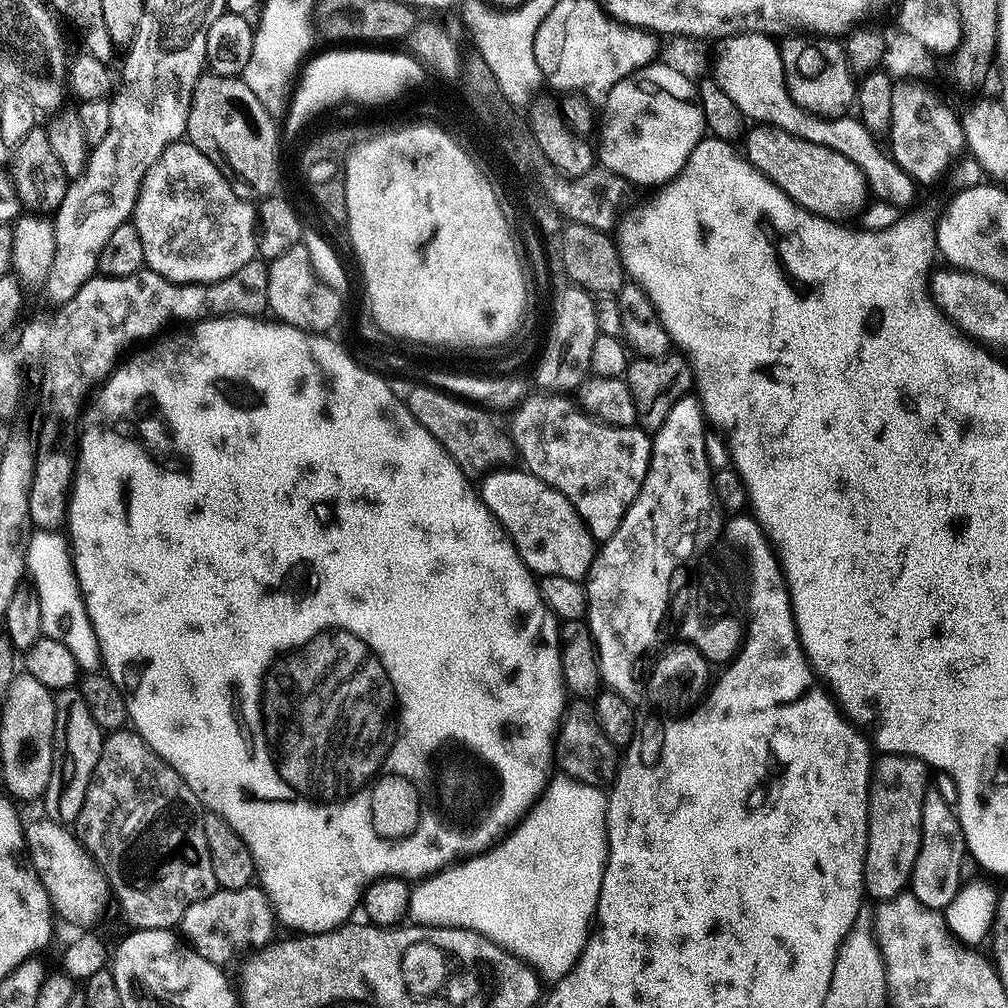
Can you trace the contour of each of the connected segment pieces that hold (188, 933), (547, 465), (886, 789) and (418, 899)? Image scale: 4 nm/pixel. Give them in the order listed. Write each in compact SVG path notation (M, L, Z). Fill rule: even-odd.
M249 886L242 890L221 888L210 894L210 898L191 904L180 919L178 928L183 939L202 958L221 966L228 966L235 956L243 957L257 948L273 943L272 931L278 928L278 921L264 889Z
M535 394L529 400L524 400L520 404L520 409L512 416L512 428L510 427L510 435L513 444L516 445L516 451L519 459L524 459L523 467L532 475L536 476L542 482L546 482L554 490L558 490L573 507L578 510L578 514L584 520L584 524L588 527L588 532L592 539L597 542L609 540L614 534L614 530L618 530L618 526L622 522L622 518L626 514L626 510L634 502L634 498L638 498L638 490L642 486L642 482L646 478L646 470L650 466L650 458L652 457L652 436L643 432L639 426L634 428L610 428L606 424L585 416L579 407L567 395L564 394Z
M889 752L881 755L879 759L872 765L872 780L868 783L868 853L866 854L866 862L864 863L864 891L869 897L872 896L876 902L892 902L900 891L909 887L912 879L912 871L914 870L914 862L918 858L918 850L920 849L920 839L922 838L922 802L924 796L930 791L928 784L928 775L930 769L927 764L923 764L917 756L899 756L897 752Z
M556 774L551 777L547 788L540 795L532 811L509 831L508 835L496 845L492 851L482 856L474 856L471 860L458 862L446 868L435 876L427 877L412 888L412 897L408 903L408 916L411 923L426 928L469 928L478 934L482 934L490 942L494 942L504 951L517 959L523 960L531 971L535 972L541 981L555 982L561 980L578 962L582 950L588 944L590 929L596 918L596 907L598 906L598 894L602 890L602 878L604 867L608 861L608 797L603 787L586 782L572 780L569 776Z

